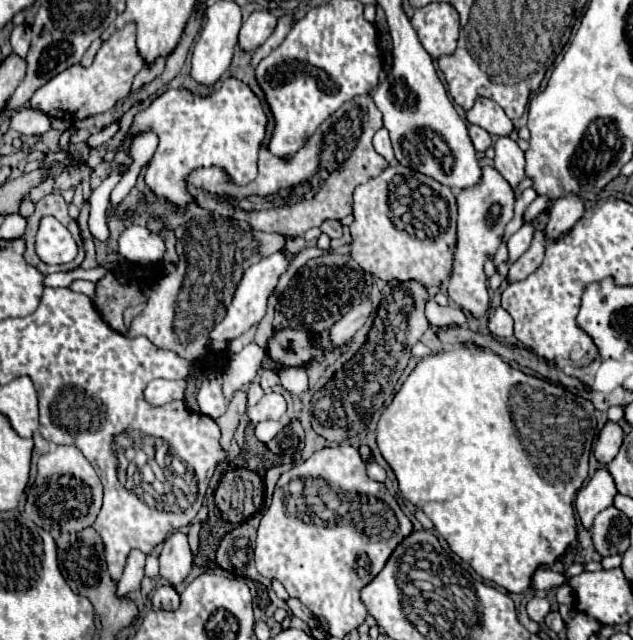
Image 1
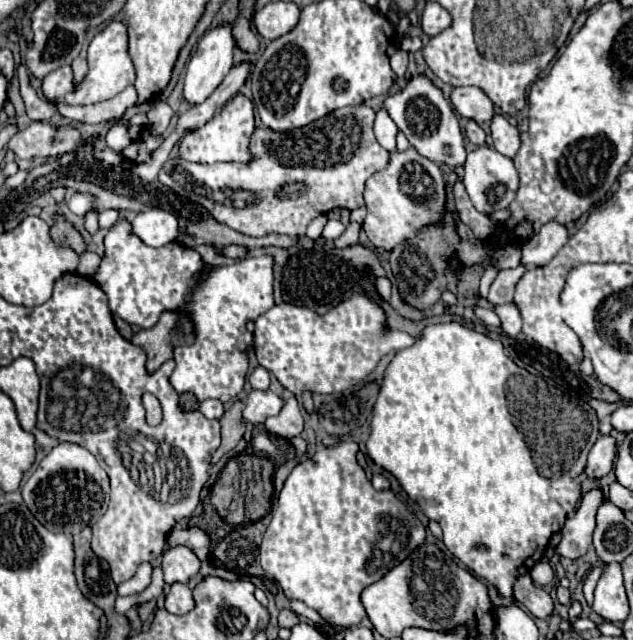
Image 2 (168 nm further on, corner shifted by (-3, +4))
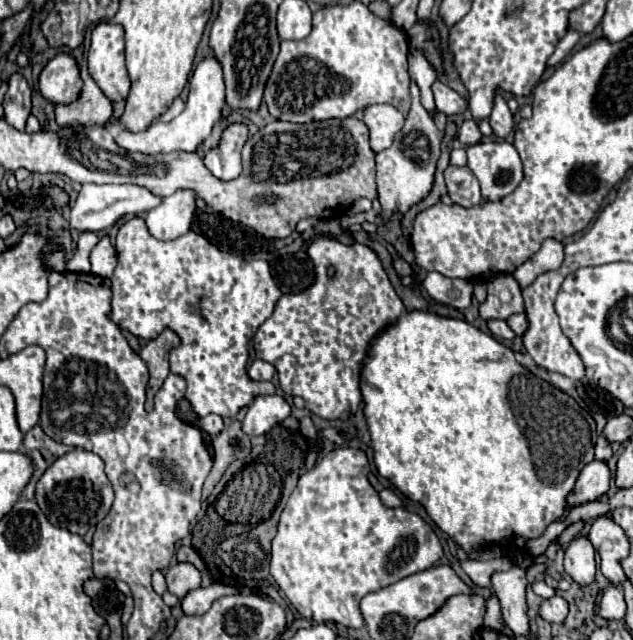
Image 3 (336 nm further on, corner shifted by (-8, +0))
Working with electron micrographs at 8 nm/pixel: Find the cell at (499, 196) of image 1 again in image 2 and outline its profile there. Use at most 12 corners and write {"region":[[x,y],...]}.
{"region":[[481,146],[467,154],[463,186],[487,216],[519,186],[513,160]]}

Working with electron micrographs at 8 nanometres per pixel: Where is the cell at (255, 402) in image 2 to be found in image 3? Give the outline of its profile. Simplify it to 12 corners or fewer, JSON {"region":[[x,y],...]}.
{"region":[[256,396],[242,420],[262,436],[288,416],[282,396]]}

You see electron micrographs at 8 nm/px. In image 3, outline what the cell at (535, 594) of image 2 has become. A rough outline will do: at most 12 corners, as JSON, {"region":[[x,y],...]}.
{"region":[[556,594],[540,604],[540,616],[562,624],[568,602]]}

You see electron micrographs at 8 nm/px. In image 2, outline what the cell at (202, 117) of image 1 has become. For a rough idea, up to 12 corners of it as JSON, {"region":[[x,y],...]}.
{"region":[[237,94],[187,132],[179,158],[251,162],[253,102]]}

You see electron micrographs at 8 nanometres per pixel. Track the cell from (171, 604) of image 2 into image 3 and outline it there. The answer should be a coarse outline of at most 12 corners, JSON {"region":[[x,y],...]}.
{"region":[[228,584],[196,588],[182,600],[188,616],[206,614],[214,600],[238,594]]}

